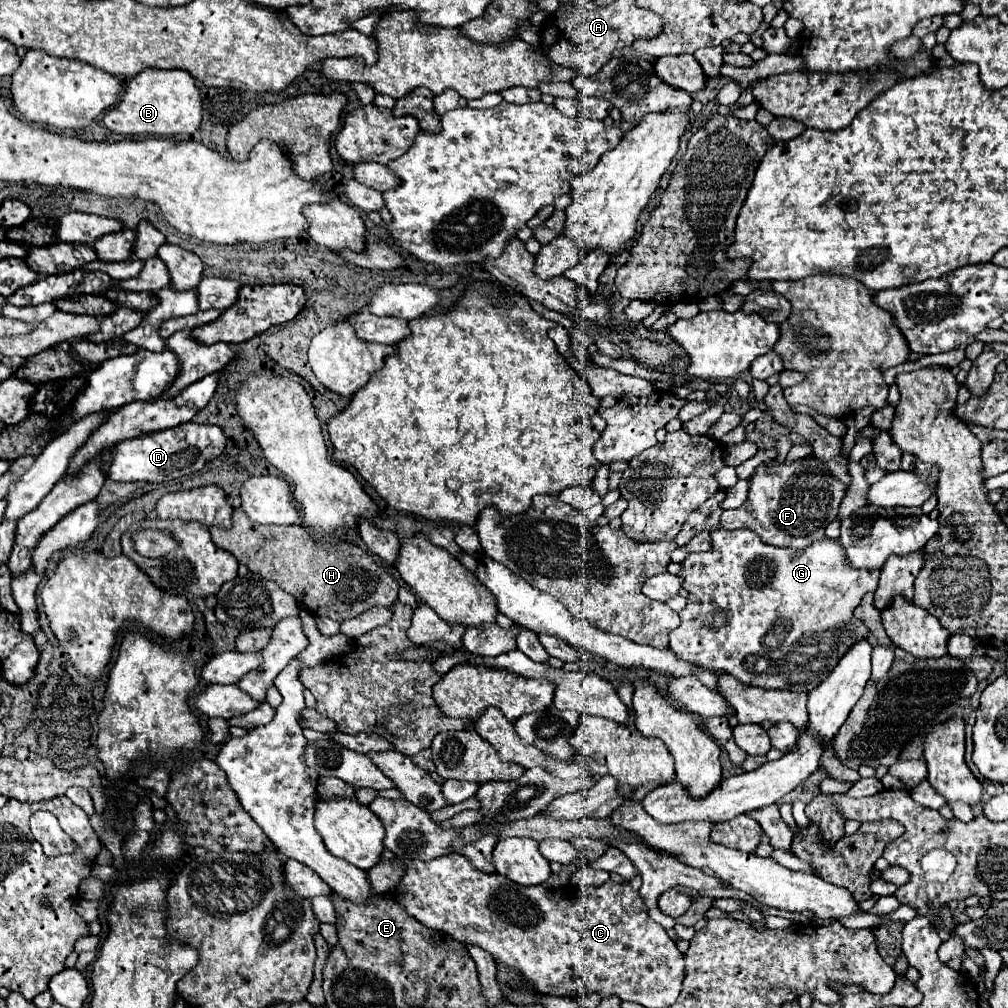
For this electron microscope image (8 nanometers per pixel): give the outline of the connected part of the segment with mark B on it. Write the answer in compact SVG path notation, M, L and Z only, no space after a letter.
M144 69L136 77L126 83L126 91L122 101L106 113L104 125L120 135L134 137L150 137L150 135L192 135L202 121L202 97L200 89L196 89L194 77L184 71L160 71L160 69Z

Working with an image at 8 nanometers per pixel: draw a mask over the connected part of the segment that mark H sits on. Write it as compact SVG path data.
M234 509L232 515L234 525L230 529L222 529L220 525L210 527L212 541L222 547L224 551L230 551L240 563L244 563L250 571L260 573L264 579L278 581L278 585L296 597L300 607L306 607L312 615L324 615L330 617L338 623L350 617L358 617L370 607L390 607L398 595L398 581L394 579L392 573L384 565L380 565L370 553L366 553L362 547L346 541L316 541L306 527L302 525L288 525L288 527L278 527L278 525L258 525L246 517L242 509Z

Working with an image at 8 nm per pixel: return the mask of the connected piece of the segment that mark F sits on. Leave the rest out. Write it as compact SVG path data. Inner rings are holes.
M800 459L790 465L766 461L756 467L750 477L748 499L738 509L722 511L720 527L750 529L762 537L764 543L790 549L806 549L810 543L824 537L828 523L838 519L838 507L846 493L846 485L838 481L828 467L816 459Z

